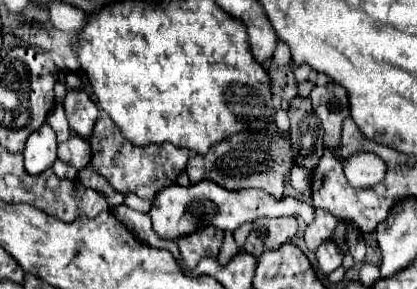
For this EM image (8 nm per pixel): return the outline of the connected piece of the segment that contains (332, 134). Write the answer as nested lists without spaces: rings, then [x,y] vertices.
[[[325,84],[313,88],[309,100],[313,104],[313,112],[321,118],[323,132],[325,132],[323,136],[325,148],[337,154],[341,146],[341,126],[345,116],[349,116],[347,92],[337,84]]]

